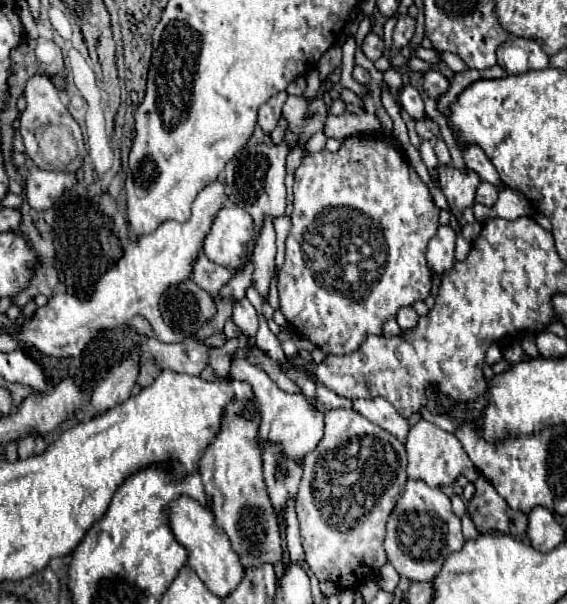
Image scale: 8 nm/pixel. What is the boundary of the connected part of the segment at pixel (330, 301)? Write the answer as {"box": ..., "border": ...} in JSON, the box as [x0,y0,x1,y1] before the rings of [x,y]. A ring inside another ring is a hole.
{"box":[278,134,440,354],"border":[[[352,134],[344,138],[344,144],[338,152],[320,150],[316,154],[306,154],[298,170],[294,172],[294,212],[292,212],[292,228],[286,238],[286,260],[278,272],[278,294],[280,294],[280,310],[286,316],[288,326],[310,340],[316,348],[320,348],[324,354],[350,354],[354,352],[362,340],[370,334],[382,334],[382,324],[390,318],[394,318],[394,312],[406,304],[414,304],[416,300],[426,300],[432,288],[432,270],[426,262],[426,246],[428,240],[434,236],[438,228],[438,216],[440,208],[434,204],[428,184],[416,174],[412,164],[408,162],[402,148],[396,148],[382,140],[380,136],[364,136],[364,134]]]}

